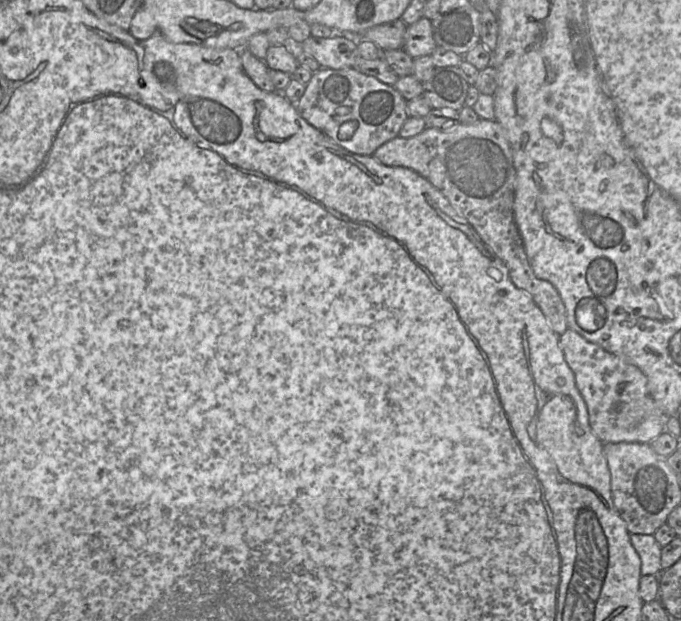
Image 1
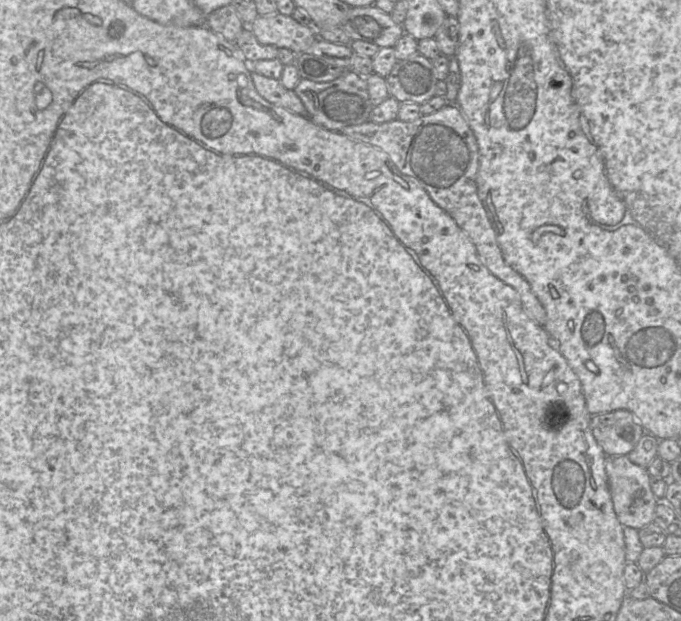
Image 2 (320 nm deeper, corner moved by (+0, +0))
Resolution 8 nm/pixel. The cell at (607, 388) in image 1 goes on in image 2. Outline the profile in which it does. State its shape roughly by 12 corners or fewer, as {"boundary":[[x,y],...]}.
{"boundary":[[623,409],[593,415],[607,456],[628,455],[645,433]]}

